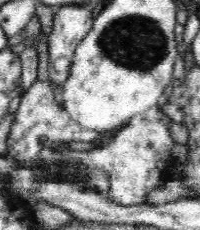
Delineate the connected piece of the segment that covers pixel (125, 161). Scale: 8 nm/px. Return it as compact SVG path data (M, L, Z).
M161 105L151 106L141 114L135 114L121 126L112 140L98 149L92 151L54 151L49 146L43 146L37 155L38 159L55 164L57 161L82 162L92 170L104 170L108 174L110 190L107 198L118 205L131 206L143 204L148 198L148 193L153 188L166 184L175 162L171 148L175 140L171 137L172 120L163 113Z

